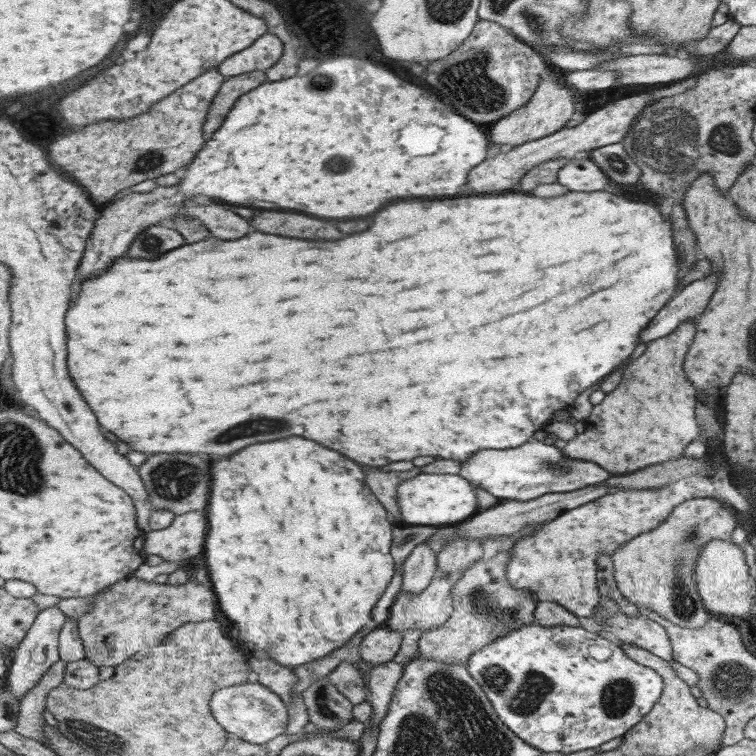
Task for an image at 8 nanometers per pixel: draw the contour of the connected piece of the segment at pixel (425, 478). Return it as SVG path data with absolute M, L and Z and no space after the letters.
M419 473L399 485L399 506L403 512L402 525L406 526L453 526L473 517L481 509L477 503L477 486L454 474Z

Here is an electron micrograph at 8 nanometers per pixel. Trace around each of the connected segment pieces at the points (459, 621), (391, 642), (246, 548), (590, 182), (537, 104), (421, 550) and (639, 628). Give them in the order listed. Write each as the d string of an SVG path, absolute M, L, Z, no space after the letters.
M547 522L527 526L514 535L504 537L505 542L509 542L507 550L501 549L490 559L475 561L475 565L469 567L463 576L457 579L453 590L454 610L450 620L421 634L417 651L419 656L451 665L463 663L468 666L469 660L479 649L483 649L521 625L537 622L535 619L537 595L535 591L511 585L510 579L507 578L507 562L511 562L515 546L523 538L531 536L542 524Z
M384 624L366 632L359 644L359 652L365 661L375 666L395 658L403 646L401 642L403 631L391 629Z
M287 438L277 442L263 442L257 446L243 448L239 454L233 454L229 460L213 464L213 490L211 492L211 506L209 506L209 518L211 518L211 532L207 536L204 556L206 568L211 577L211 584L215 584L215 592L219 594L219 604L222 612L227 614L229 620L233 620L241 632L240 638L249 644L252 651L263 650L275 662L282 663L287 668L299 668L309 662L317 662L333 654L335 650L347 646L351 638L361 632L371 620L375 606L387 592L393 576L395 576L395 560L391 556L391 542L393 542L393 526L389 522L387 509L381 506L382 502L369 490L365 484L365 472L361 464L345 458L343 454L323 448L311 440L305 438Z
M588 157L583 160L571 159L559 170L559 182L575 192L595 192L609 184L609 177Z
M549 72L549 76L543 78L529 104L492 124L490 130L491 142L496 146L503 144L503 146L512 146L513 148L559 132L561 128L567 126L567 122L575 114L573 96L577 92L573 87L567 88L567 84L563 82L561 74Z
M431 543L416 545L405 558L401 590L407 593L422 593L438 574L438 552Z
M623 611L613 613L607 618L605 625L611 636L615 636L618 642L627 642L641 646L661 658L672 660L673 647L671 646L670 634L660 622L650 617L631 617Z

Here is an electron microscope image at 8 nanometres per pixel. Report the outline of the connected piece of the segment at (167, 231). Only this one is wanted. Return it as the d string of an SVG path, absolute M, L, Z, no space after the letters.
M155 225L144 230L131 246L131 258L159 258L173 248L183 246L185 240L177 229Z

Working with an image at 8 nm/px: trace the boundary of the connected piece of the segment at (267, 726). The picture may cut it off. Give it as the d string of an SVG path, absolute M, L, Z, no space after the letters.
M256 680L218 690L210 706L215 718L222 723L227 733L254 745L271 742L273 738L281 736L288 730L287 703L270 687Z

